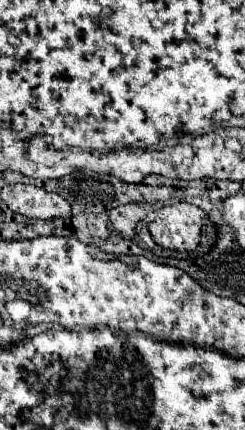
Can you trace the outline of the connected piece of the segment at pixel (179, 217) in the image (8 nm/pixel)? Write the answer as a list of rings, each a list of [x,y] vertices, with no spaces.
[[[191,203],[167,205],[145,217],[153,241],[169,251],[195,251],[203,229],[203,211]]]

